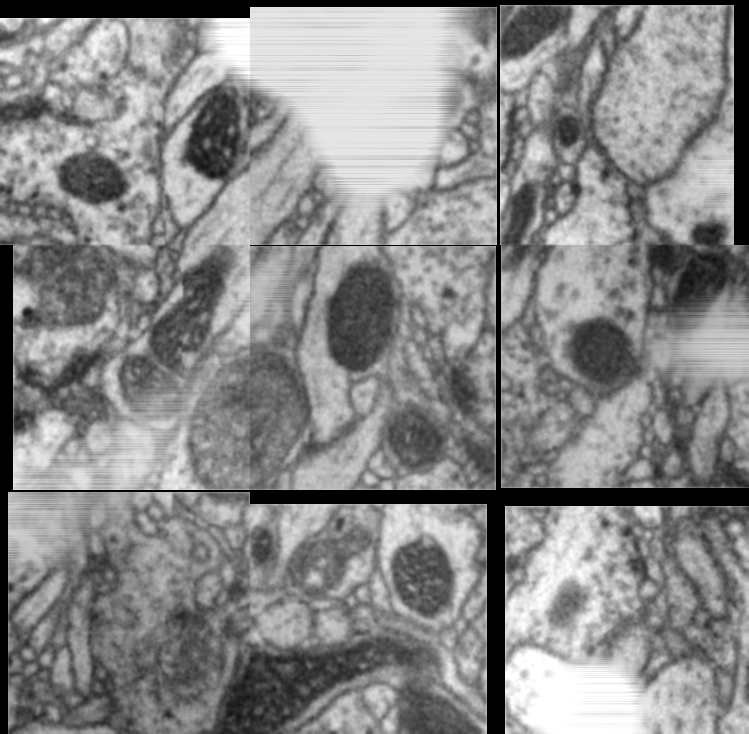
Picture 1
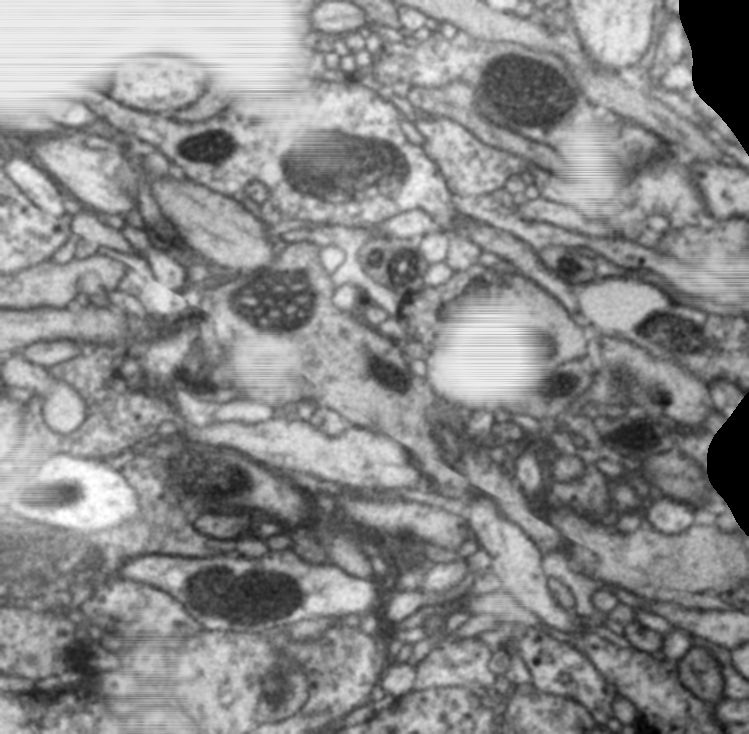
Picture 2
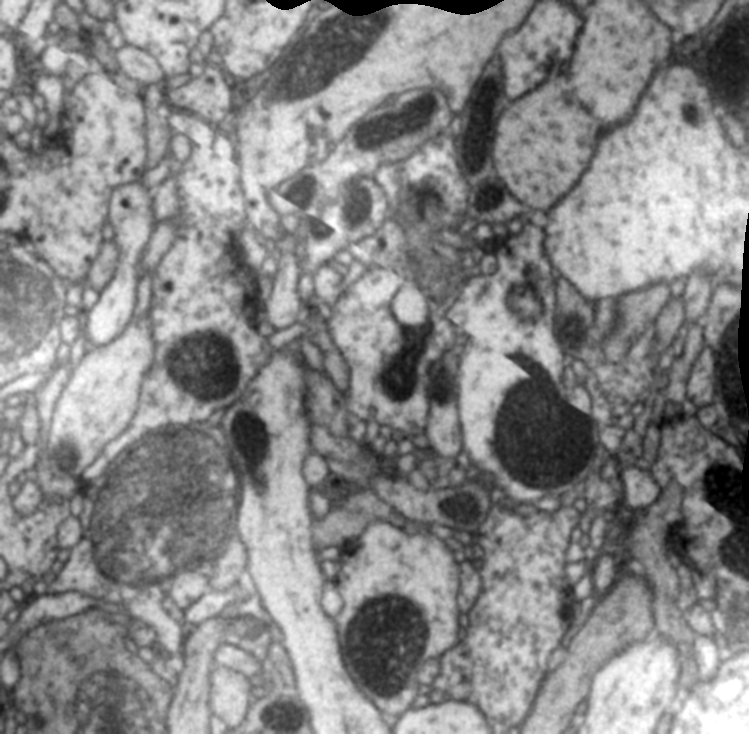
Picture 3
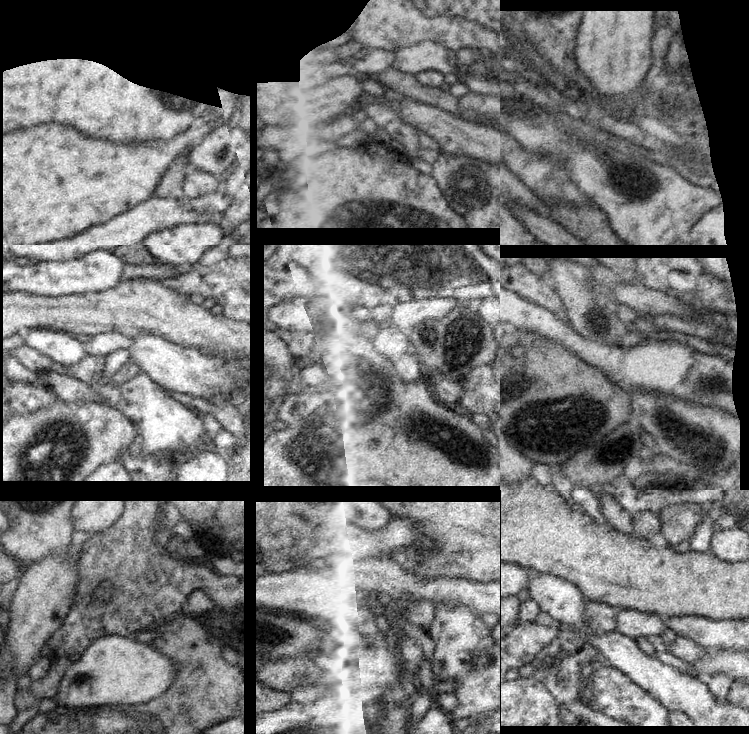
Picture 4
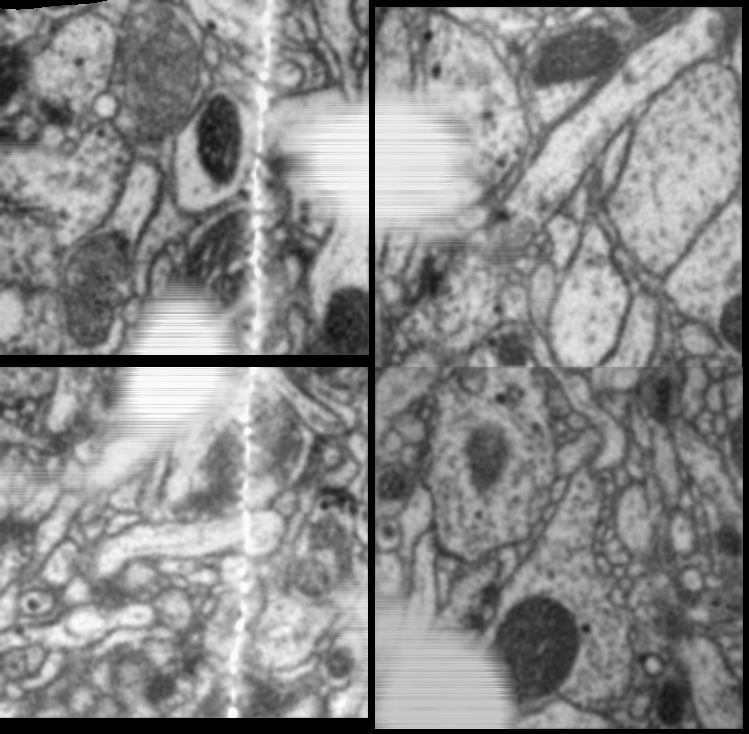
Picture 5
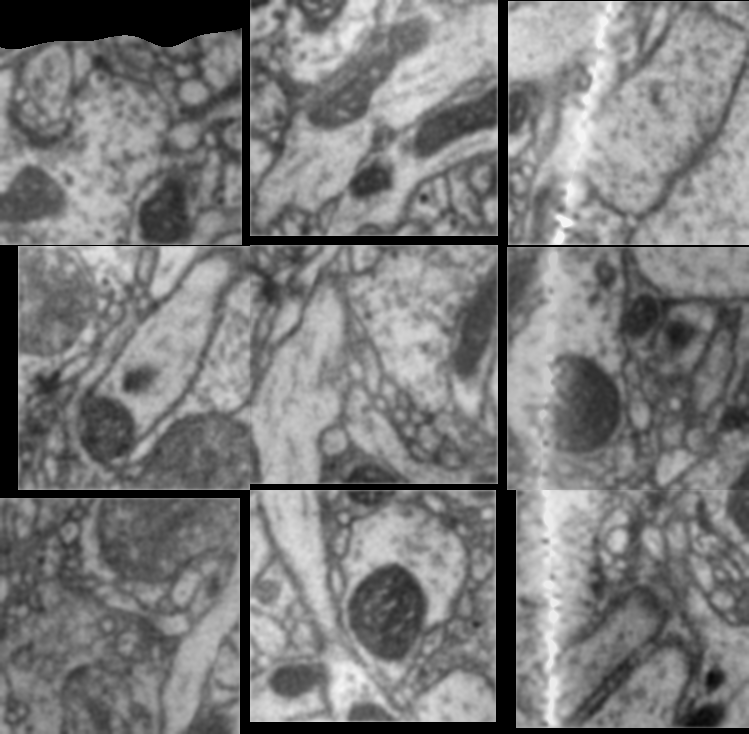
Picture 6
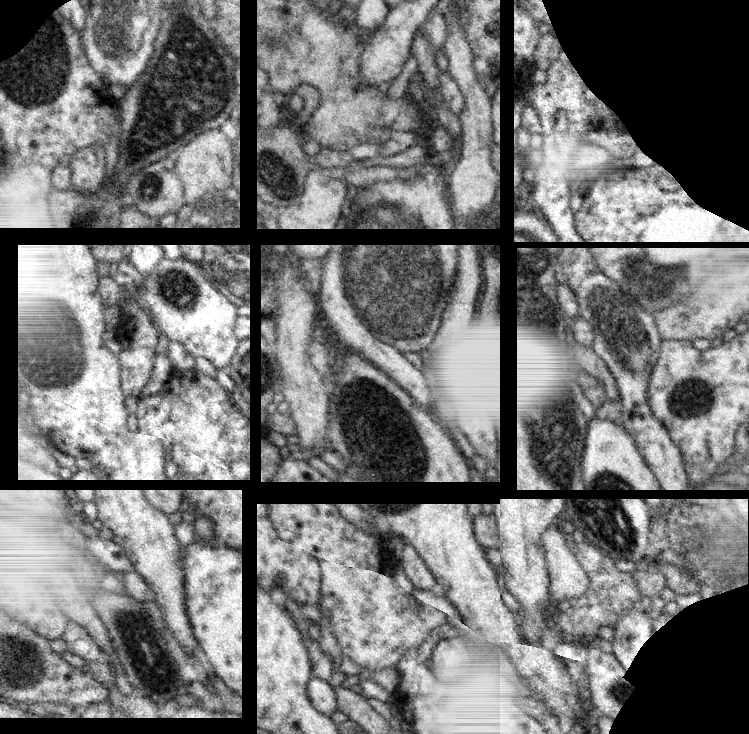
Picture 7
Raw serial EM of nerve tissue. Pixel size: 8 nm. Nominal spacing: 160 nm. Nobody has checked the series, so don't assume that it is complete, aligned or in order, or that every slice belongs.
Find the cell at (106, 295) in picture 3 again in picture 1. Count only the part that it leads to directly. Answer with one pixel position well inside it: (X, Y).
(204, 151)

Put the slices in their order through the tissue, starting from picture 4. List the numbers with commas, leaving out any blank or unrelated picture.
4, 2, 5, 7, 1, 6, 3

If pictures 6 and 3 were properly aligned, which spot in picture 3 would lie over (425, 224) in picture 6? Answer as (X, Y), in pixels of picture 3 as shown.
(369, 231)

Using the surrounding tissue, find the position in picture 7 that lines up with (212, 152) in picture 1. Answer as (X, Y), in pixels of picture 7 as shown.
(615, 472)

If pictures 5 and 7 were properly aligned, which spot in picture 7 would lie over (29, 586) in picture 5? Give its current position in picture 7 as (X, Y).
(447, 47)

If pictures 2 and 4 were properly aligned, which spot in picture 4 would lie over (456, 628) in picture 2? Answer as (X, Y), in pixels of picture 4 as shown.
(514, 679)

